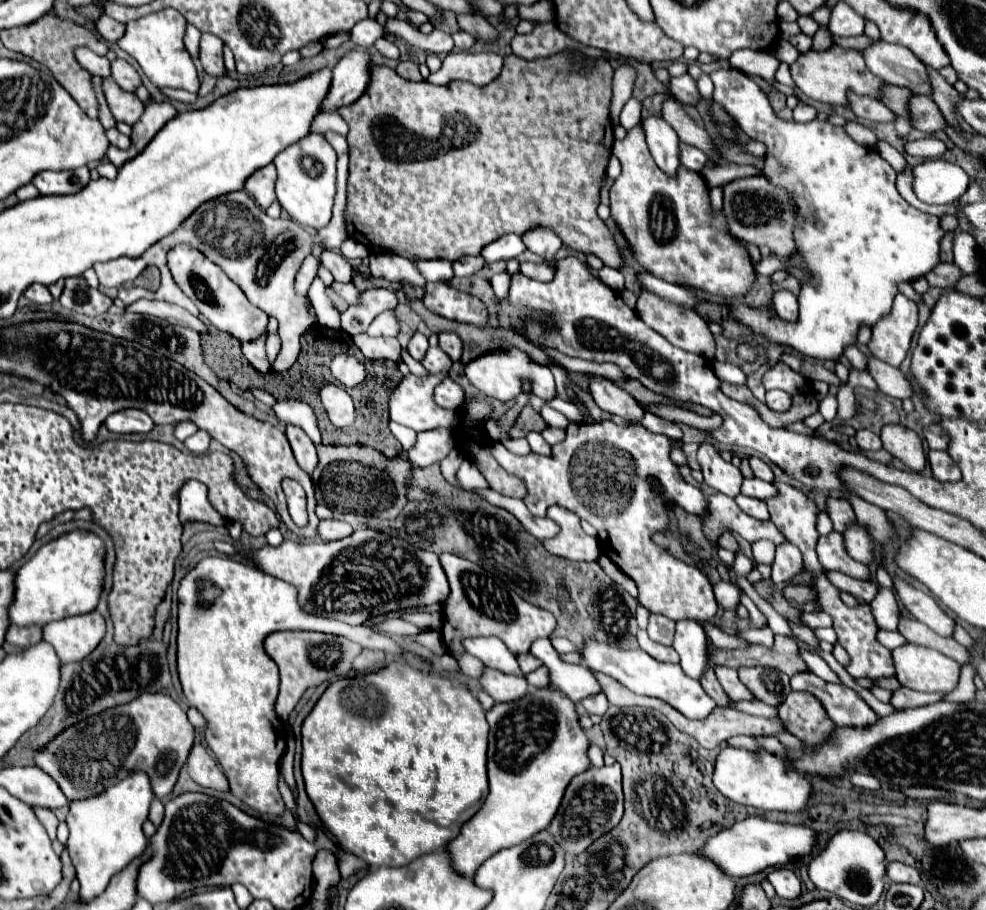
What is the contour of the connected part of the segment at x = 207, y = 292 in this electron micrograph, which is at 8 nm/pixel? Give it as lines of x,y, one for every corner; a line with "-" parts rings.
176,245
168,251
168,267
176,281
176,285
196,303
200,313
218,329
224,333
230,333
240,343
244,341
256,341
268,325
268,315
264,315
258,307
248,303
246,295
232,283
220,267
216,267
212,261
208,261
204,255
200,255
196,249
188,245

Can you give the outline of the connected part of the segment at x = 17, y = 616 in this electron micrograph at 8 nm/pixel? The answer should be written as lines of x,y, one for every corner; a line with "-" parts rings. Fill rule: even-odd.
82,529
68,531
42,545
38,553
16,571
16,599
10,605
12,625
46,625
70,615
94,611
104,587
104,557
104,541

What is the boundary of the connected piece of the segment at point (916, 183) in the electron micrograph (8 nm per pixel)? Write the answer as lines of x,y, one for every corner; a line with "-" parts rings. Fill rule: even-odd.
928,159
912,167
912,189
924,203
946,205
958,201
968,189
968,175
944,159

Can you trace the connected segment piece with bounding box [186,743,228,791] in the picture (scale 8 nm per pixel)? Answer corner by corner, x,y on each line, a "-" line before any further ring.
196,743
190,751
188,757
188,773
190,777
202,785
202,787
210,787
210,789
218,789
218,791
228,791
228,781
226,775
222,773
220,765
216,763
216,759
200,745

